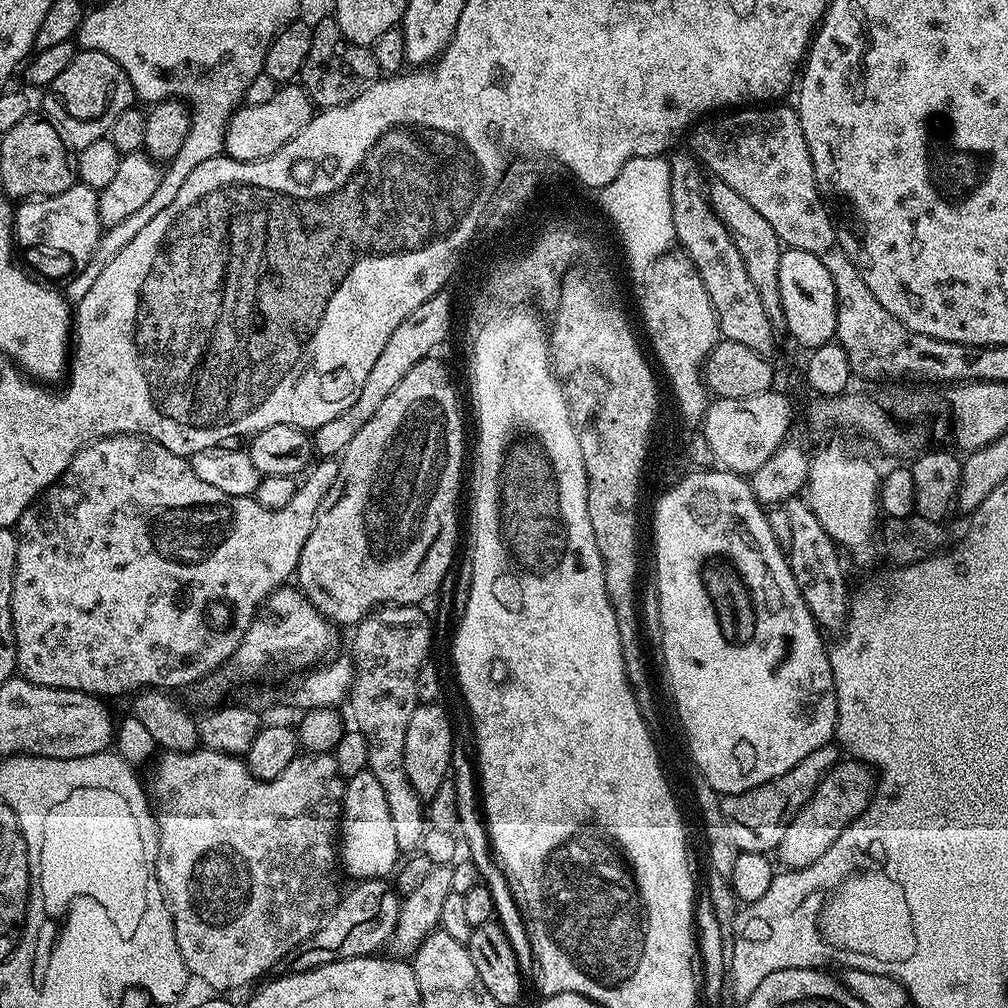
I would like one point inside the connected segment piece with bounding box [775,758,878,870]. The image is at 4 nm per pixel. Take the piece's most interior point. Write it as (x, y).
(847, 789)

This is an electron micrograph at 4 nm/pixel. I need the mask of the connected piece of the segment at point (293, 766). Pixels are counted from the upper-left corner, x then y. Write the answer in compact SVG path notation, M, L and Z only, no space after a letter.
M203 746L190 752L164 752L159 760L160 769L156 772L156 800L154 796L154 815L158 829L156 877L172 912L178 950L191 975L210 982L221 994L232 994L228 992L246 987L251 980L259 981L267 977L271 973L268 971L279 960L280 963L287 961L298 945L309 940L321 928L328 914L340 903L342 872L338 867L338 833L346 780L341 776L335 755L332 754L298 754L290 762L290 766L286 766L286 770L282 770L282 774L278 774L278 778L273 780L258 779L241 757L215 752Z

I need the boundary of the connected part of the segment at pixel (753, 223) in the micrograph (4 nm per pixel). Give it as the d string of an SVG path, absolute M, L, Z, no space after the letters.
M713 179L706 191L714 214L726 226L734 246L738 246L738 254L742 254L742 262L746 262L746 274L750 274L750 282L754 282L754 290L758 290L758 298L766 309L766 318L770 318L770 326L774 330L786 329L778 284L778 262L782 251L780 236L774 234L774 226L770 226L770 222L766 222L766 218L762 218L762 214L758 214L758 210L754 210L754 206L750 206L746 198L742 198L742 194L730 190L726 182Z

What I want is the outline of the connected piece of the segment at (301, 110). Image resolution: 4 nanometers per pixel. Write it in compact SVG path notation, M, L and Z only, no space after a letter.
M289 82L277 87L274 98L270 98L270 102L265 102L262 106L244 104L232 113L224 135L223 155L242 162L265 160L278 150L282 150L282 146L290 142L290 138L302 134L302 130L306 130L313 115L312 99L309 98L303 86L296 82Z

